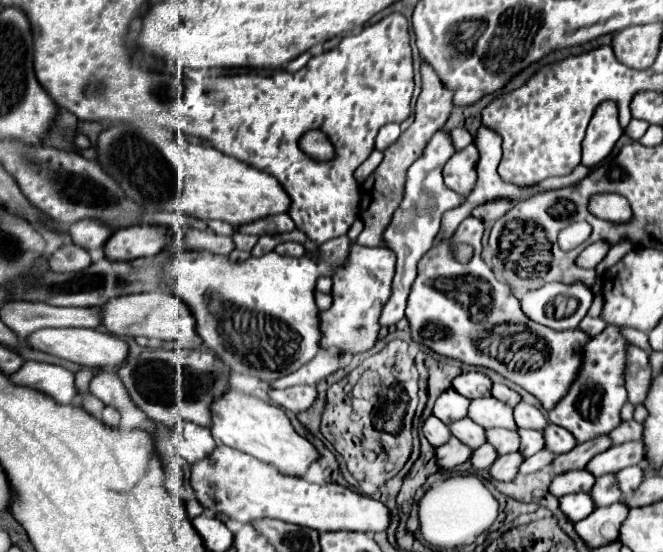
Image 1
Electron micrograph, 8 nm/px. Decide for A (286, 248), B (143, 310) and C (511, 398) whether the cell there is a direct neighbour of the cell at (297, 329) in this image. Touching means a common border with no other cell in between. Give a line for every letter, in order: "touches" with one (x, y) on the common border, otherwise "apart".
A: touches (288, 255)
B: touches (188, 306)
C: apart

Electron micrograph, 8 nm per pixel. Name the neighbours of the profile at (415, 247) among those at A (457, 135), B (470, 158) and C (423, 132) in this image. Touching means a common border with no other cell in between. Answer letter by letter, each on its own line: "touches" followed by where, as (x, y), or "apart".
A: touches (451, 141)
B: touches (445, 182)
C: touches (404, 186)

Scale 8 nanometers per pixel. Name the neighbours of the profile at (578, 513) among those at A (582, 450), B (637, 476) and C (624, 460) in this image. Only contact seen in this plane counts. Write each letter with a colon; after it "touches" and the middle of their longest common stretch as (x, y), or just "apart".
A: apart
B: apart
C: apart

